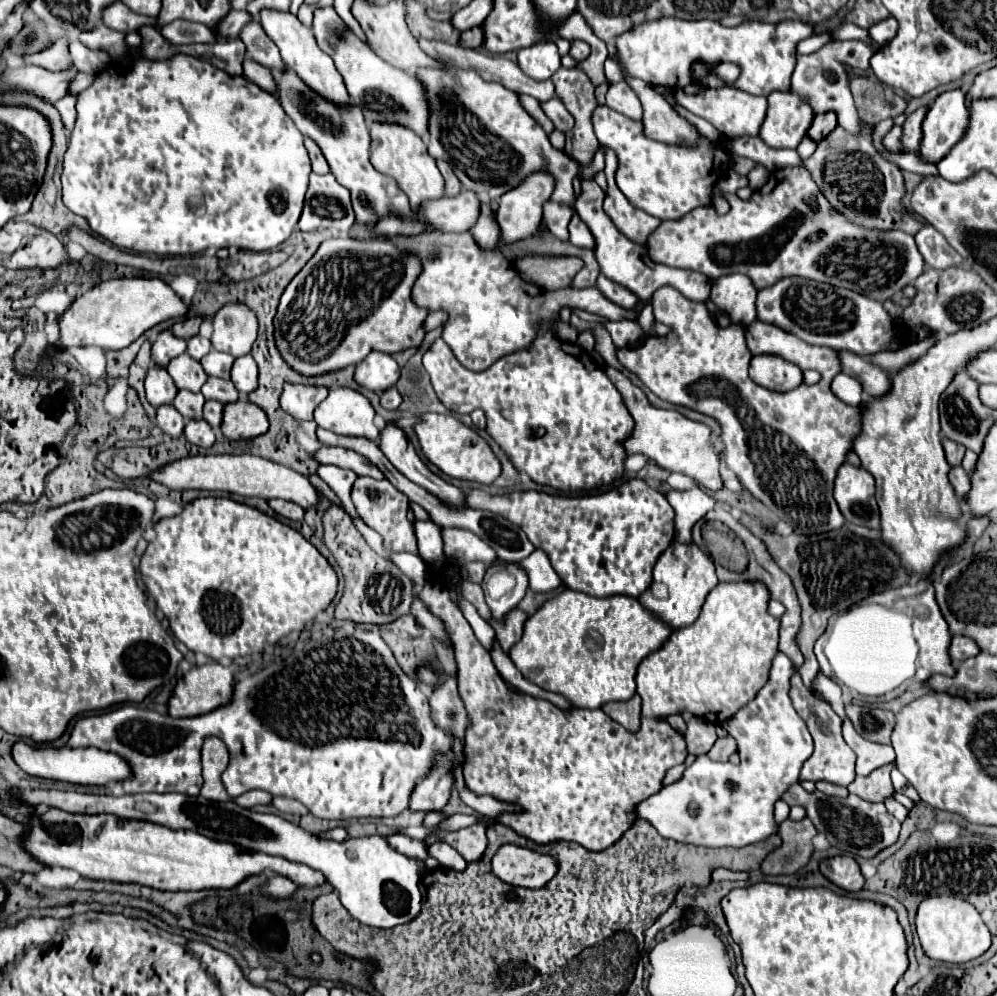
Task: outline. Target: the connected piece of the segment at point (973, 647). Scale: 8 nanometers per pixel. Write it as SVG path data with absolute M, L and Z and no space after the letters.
M954 636L952 644L950 644L950 656L954 666L958 666L960 662L964 662L966 658L972 658L980 652L978 644L974 640L970 640L968 636Z

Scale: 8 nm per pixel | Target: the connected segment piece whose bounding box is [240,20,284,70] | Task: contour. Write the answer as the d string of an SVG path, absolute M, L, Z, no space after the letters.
M252 20L252 22L248 22L248 24L242 28L240 40L244 42L246 54L248 54L252 60L260 62L262 66L266 66L266 68L270 68L270 70L282 70L284 62L282 62L282 58L280 58L280 54L278 54L278 48L276 48L274 42L264 34L264 30L262 30L262 26L260 26L258 20Z

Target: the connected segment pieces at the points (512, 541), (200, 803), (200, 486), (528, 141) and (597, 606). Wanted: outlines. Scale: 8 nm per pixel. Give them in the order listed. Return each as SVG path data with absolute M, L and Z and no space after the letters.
M318 428L316 430L316 436L322 444L326 446L342 446L342 448L350 448L358 454L362 454L364 458L368 458L382 474L386 480L390 480L400 492L404 492L412 502L420 504L428 514L430 514L430 520L436 522L438 526L458 526L458 528L466 528L470 532L474 532L478 538L482 538L486 544L490 544L490 548L494 548L496 556L506 560L506 562L520 562L524 560L526 556L530 556L536 548L528 542L526 534L516 526L516 524L510 524L504 516L500 514L494 514L494 512L488 512L488 510L474 510L474 508L466 508L466 510L446 510L446 506L442 506L442 502L438 502L436 498L432 498L432 494L426 494L426 490L422 490L420 486L414 486L414 482L410 482L406 476L398 474L398 470L394 470L394 466L390 466L390 460L382 454L382 450L378 448L376 442L366 442L364 438L346 438L346 436L336 436L334 432L330 430L322 430Z
M18 790L18 796L32 806L44 804L70 814L114 814L118 818L162 824L170 830L194 830L206 838L230 842L250 852L264 852L290 862L306 864L326 876L326 880L340 894L342 906L352 918L366 926L394 928L414 920L420 914L420 874L426 870L426 864L420 858L410 858L390 848L386 836L346 838L344 842L334 842L318 838L316 834L310 834L276 814L258 814L234 806L232 802L210 802L202 796L190 798L184 794L132 794L116 798L62 790Z
M222 454L222 456L190 456L178 462L172 462L160 470L156 470L152 480L166 484L168 488L182 490L182 488L196 488L196 490L224 490L240 496L258 496L264 500L282 498L300 504L304 510L316 508L320 502L318 490L308 482L306 476L298 474L292 468L282 464L274 464L266 458L252 456L252 454Z
M442 66L438 70L418 68L416 78L424 86L430 108L428 152L432 158L448 162L466 190L486 200L498 200L506 190L518 186L526 174L546 168L558 182L552 202L566 206L574 204L572 180L580 164L568 154L552 148L548 134L522 108L516 92L502 84L486 82L472 70L452 66Z
M564 588L526 620L524 636L512 648L510 658L522 676L540 688L566 696L578 708L602 708L606 702L634 696L638 664L670 634L672 626L650 614L638 598L594 598Z

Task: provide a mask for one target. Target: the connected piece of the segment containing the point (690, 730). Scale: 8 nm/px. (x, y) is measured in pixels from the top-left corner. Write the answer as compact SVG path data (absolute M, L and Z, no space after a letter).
M692 718L684 732L684 740L686 740L690 754L694 754L694 756L706 754L712 748L712 744L716 742L714 724L706 722L704 718Z

